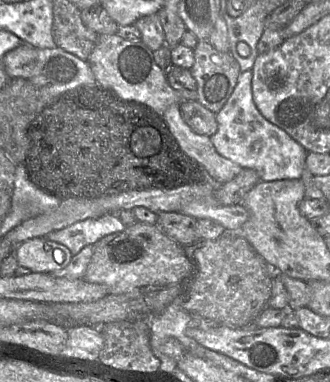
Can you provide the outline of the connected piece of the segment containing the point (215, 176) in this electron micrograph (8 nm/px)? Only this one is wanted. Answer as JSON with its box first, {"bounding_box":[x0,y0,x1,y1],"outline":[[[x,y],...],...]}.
{"bounding_box":[163,104,242,184],"outline":[[[180,104],[170,105],[163,117],[182,150],[204,168],[213,182],[223,184],[242,171],[241,166],[218,154],[208,136],[192,131],[181,116]]]}

